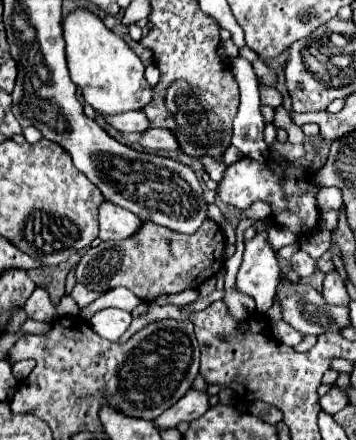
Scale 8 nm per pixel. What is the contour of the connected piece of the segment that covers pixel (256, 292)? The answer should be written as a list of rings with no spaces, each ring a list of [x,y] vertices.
[[[266,232],[246,242],[242,266],[236,274],[236,288],[256,300],[256,308],[264,314],[272,306],[276,286],[280,282],[280,266],[274,250],[266,242]]]

